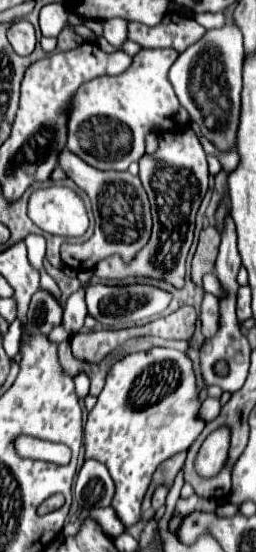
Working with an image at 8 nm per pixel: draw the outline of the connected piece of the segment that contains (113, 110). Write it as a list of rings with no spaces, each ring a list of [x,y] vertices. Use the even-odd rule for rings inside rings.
[[[173,48],[139,50],[125,72],[81,84],[69,102],[67,148],[97,170],[127,170],[131,162],[145,154],[147,134],[185,128],[189,114],[167,80],[167,72],[177,56],[179,52]]]

